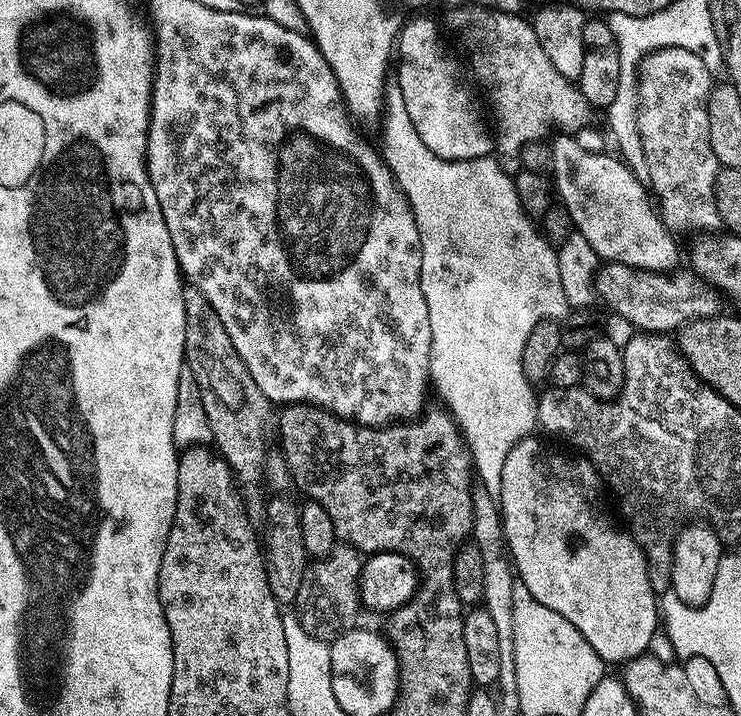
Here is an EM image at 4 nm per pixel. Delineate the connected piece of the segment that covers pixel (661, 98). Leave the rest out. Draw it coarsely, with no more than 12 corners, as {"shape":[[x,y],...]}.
{"shape":[[682,47],[637,69],[643,167],[676,234],[721,227],[713,75]]}

